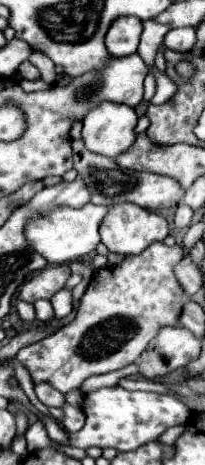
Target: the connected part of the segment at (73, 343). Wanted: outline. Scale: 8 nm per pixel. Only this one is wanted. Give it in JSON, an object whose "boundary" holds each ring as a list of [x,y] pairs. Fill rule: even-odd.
{"boundary":[[[154,242],[142,254],[126,256],[118,266],[98,270],[80,300],[76,318],[56,334],[22,348],[16,360],[30,372],[34,384],[48,382],[62,394],[80,390],[82,382],[94,374],[134,364],[162,326],[178,324],[182,304],[188,298],[172,270],[182,258],[182,246]]]}

